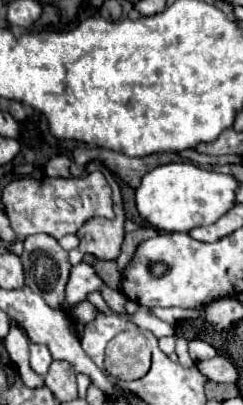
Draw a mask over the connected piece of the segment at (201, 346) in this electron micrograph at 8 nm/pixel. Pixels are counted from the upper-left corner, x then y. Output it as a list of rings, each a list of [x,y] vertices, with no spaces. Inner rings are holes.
[[[191,340],[189,342],[189,354],[195,362],[201,362],[201,360],[207,360],[207,358],[215,358],[217,350],[205,340]]]

